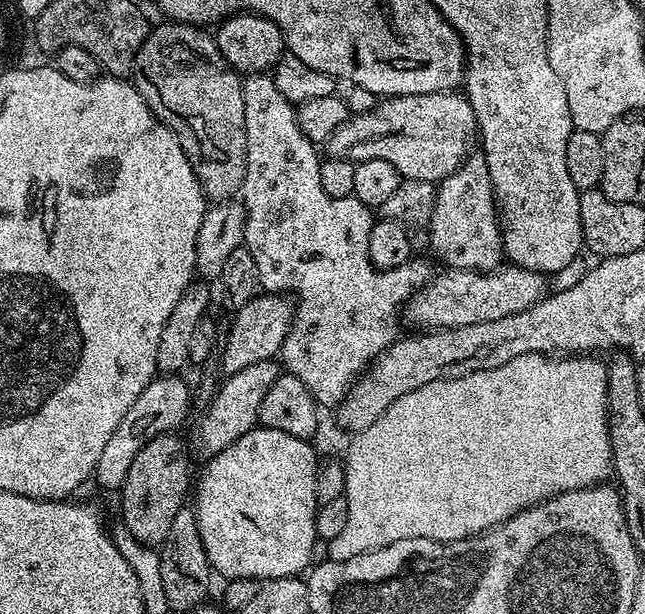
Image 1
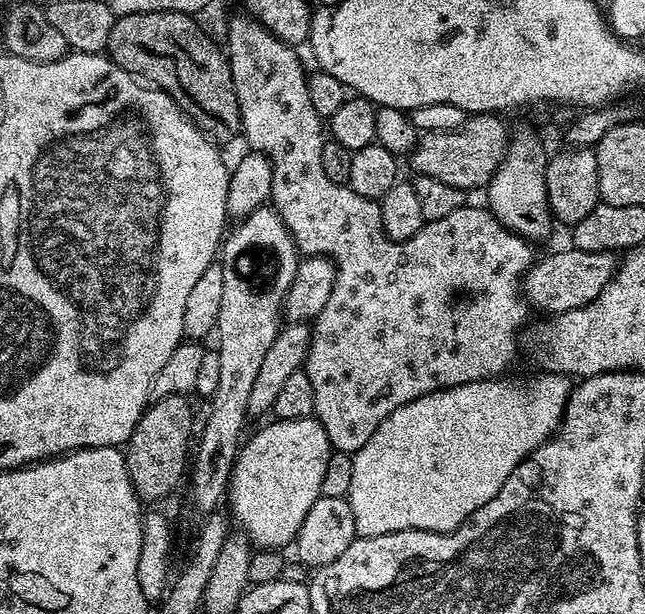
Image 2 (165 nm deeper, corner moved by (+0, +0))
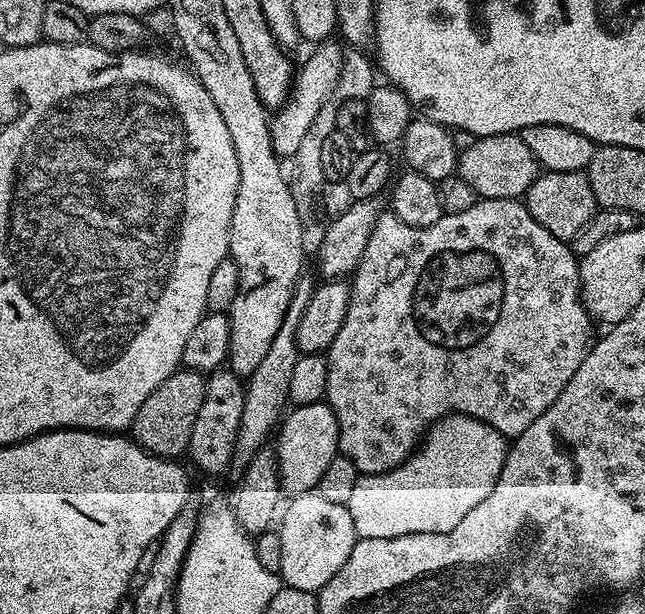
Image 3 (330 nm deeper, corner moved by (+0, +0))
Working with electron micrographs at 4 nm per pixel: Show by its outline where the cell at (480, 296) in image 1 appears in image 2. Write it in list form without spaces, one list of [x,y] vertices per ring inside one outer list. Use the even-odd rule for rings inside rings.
[[[567,246],[561,252],[552,252],[535,261],[522,281],[524,299],[533,309],[541,308],[544,314],[555,314],[586,306],[602,294],[616,271],[617,257],[611,252],[583,252],[581,248]]]

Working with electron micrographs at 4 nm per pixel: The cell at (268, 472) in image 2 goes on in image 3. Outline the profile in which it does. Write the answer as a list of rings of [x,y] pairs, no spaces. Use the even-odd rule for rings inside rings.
[[[302,404],[293,407],[285,415],[278,429],[278,459],[280,461],[280,482],[289,493],[299,494],[315,489],[317,482],[326,471],[326,466],[337,456],[338,418],[327,404]]]

